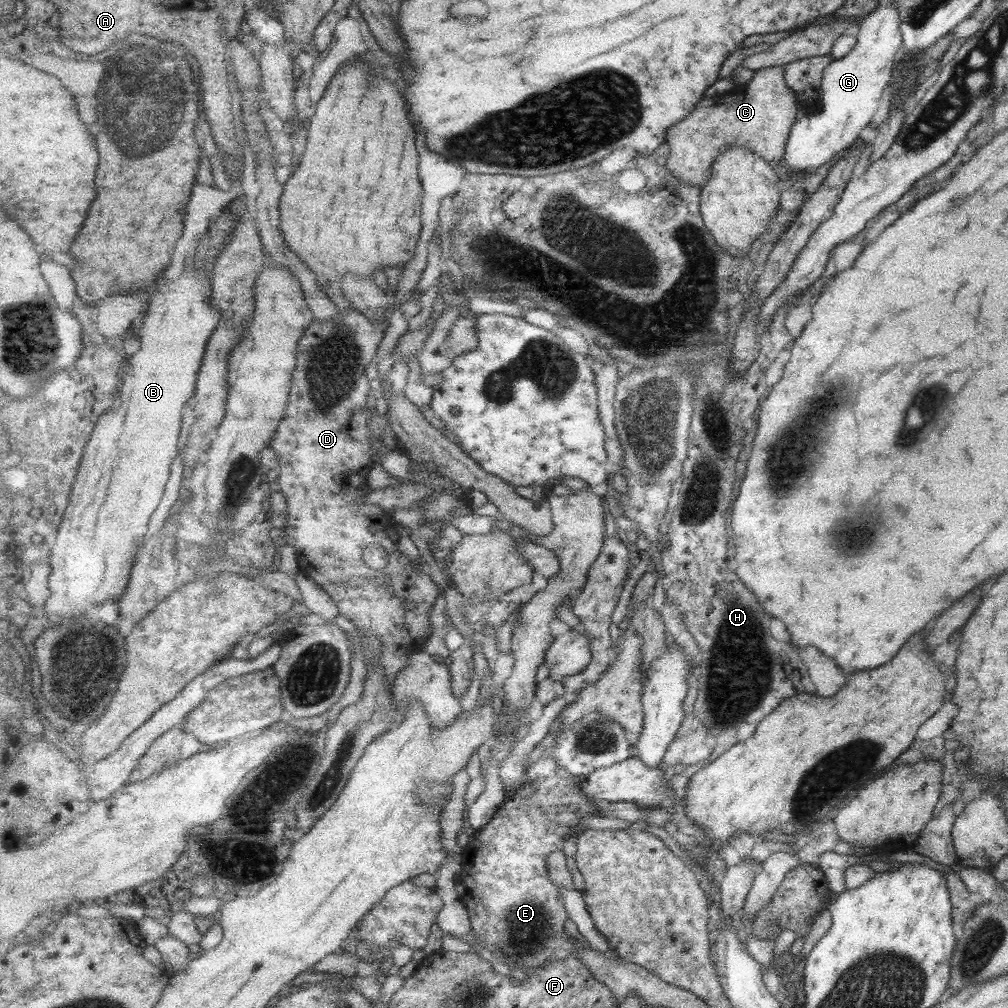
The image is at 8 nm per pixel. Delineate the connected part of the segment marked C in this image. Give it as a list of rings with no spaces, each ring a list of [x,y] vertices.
[[[786,65],[757,71],[746,85],[738,85],[725,94],[704,97],[695,110],[667,129],[671,154],[668,169],[686,184],[703,188],[712,176],[716,158],[730,146],[751,147],[769,164],[783,158],[784,146],[797,112],[794,90],[785,83]]]

